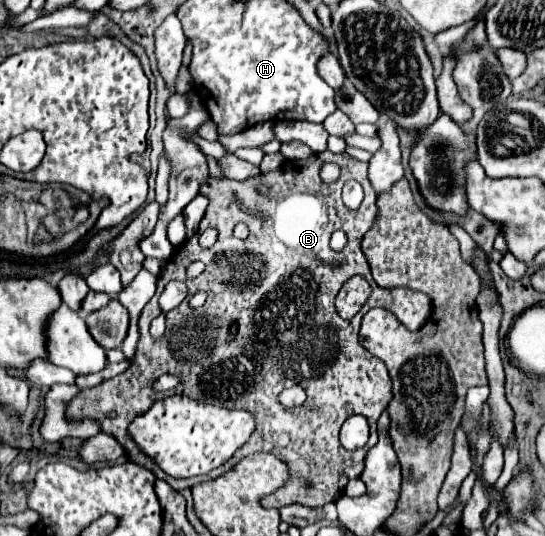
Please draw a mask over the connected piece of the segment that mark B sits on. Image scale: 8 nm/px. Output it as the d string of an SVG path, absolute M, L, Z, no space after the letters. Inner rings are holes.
M326 150L322 154L312 154L308 160L294 160L294 164L290 164L292 162L286 162L274 172L258 174L242 182L208 176L208 180L200 186L200 194L210 200L200 222L200 230L218 228L218 242L204 250L198 246L198 232L168 260L166 272L158 278L154 298L140 312L140 340L132 364L120 376L114 376L94 388L80 390L66 406L68 420L98 420L102 432L114 436L122 444L130 462L148 468L158 480L168 482L174 490L184 490L204 480L214 480L231 470L236 462L248 454L272 452L290 466L292 480L282 490L266 496L262 506L282 508L302 504L308 508L318 508L328 502L336 502L344 494L344 486L362 474L364 458L378 442L376 420L392 400L392 382L386 364L374 358L358 342L358 326L362 316L370 308L383 307L394 312L410 331L421 328L430 316L432 304L426 294L406 288L382 290L372 280L366 256L360 250L362 236L374 224L378 214L378 208L374 206L376 192L366 174L368 162L358 162L348 154L332 154ZM324 162L336 162L342 168L340 180L332 186L324 184L318 176ZM262 178L270 178L270 198L256 192L256 184L260 184ZM352 178L364 188L364 200L358 210L346 208L340 196L342 184ZM230 192L238 192L238 198L242 198L246 206L258 208L270 214L270 218L258 220L240 212L230 200ZM238 222L244 222L250 230L246 240L238 240L232 234L232 228ZM338 228L342 228L348 238L342 252L334 252L330 248L330 236ZM218 252L228 256L224 264L214 264L214 256ZM194 260L202 260L206 270L196 278L188 278L186 266ZM330 260L338 260L340 266L330 268ZM352 274L362 276L372 286L372 294L352 320L342 320L336 312L334 298L342 288L342 282L352 278ZM170 280L184 282L188 286L188 298L178 308L164 314L166 332L162 338L154 340L148 328L150 322L162 314L158 298ZM198 290L204 290L208 298L200 310L190 310L188 302ZM232 322L238 324L236 336L230 334ZM162 374L178 376L178 388L170 392L154 392L152 382ZM294 384L302 386L308 398L300 408L286 408L278 402L278 394ZM172 394L184 394L216 406L250 410L258 422L256 432L246 446L238 449L238 454L234 454L229 464L198 478L170 478L168 474L162 474L162 470L158 470L158 466L146 458L134 446L134 442L130 442L126 428L158 398ZM110 410L116 410L116 420L106 418ZM352 414L362 414L370 424L368 446L356 452L348 452L338 440L344 420Z

